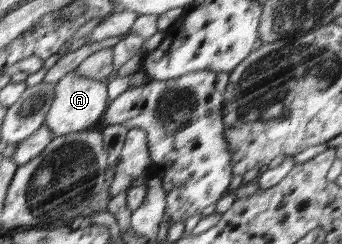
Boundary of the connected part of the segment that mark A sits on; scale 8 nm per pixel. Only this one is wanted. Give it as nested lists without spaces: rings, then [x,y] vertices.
[[[73,70],[57,81],[55,99],[44,124],[54,137],[72,134],[84,127],[92,127],[92,123],[102,121],[108,106],[106,81],[84,77]]]

